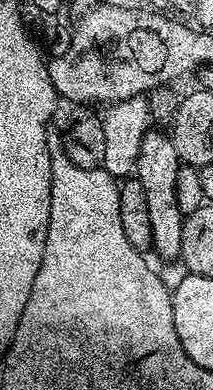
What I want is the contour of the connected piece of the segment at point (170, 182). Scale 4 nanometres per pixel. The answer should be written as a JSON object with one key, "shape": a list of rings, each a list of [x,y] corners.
{"shape":[[[149,128],[139,146],[135,177],[143,184],[143,196],[147,196],[147,212],[151,219],[152,249],[161,258],[180,259],[183,248],[183,224],[185,219],[175,196],[175,180],[182,168],[179,152],[175,152],[172,137],[164,129]]]}

